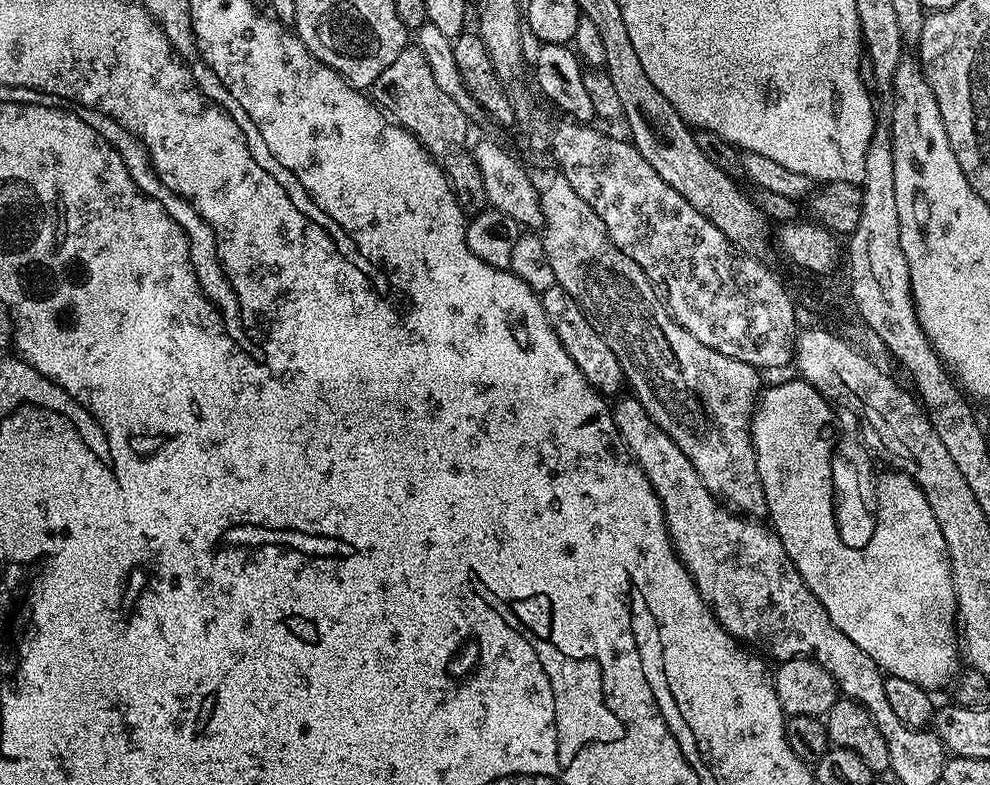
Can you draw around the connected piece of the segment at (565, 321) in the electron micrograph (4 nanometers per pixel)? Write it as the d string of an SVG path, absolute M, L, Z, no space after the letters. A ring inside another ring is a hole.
M557 283L550 286L550 290L542 293L540 301L542 310L546 314L546 322L550 322L550 330L558 334L558 342L562 342L562 350L566 350L570 358L574 358L574 366L582 370L586 382L590 382L590 386L605 398L619 397L626 388L622 366L618 366L618 358L614 358L614 350L606 346L606 342L600 337L600 332L594 330L594 326L578 306L578 302L574 302L574 298L570 298L570 294L566 294L566 290L562 290L562 286Z

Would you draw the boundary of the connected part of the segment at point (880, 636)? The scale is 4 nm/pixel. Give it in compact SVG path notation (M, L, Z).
M799 378L784 380L781 384L774 385L773 388L765 387L761 391L756 411L752 413L750 419L752 421L752 445L758 462L758 478L762 478L762 490L766 494L767 519L770 521L770 527L782 542L782 546L786 546L786 554L790 554L790 562L794 562L798 574L802 574L802 582L810 586L814 598L818 598L826 614L830 614L830 622L838 626L838 630L842 630L842 634L846 634L846 638L850 638L850 642L854 642L858 650L866 650L866 654L874 658L881 672L898 678L907 678L909 682L914 682L914 686L922 686L929 690L944 687L947 689L961 675L962 644L958 639L958 617L956 595L952 585L952 567L948 561L946 538L942 538L942 530L938 530L938 518L934 518L934 510L930 510L930 502L926 502L926 494L922 494L919 486L905 472L888 470L888 480L880 484L880 529L876 532L876 540L872 540L872 548L868 548L868 552L848 552L848 548L840 548L840 540L836 540L836 528L832 528L832 504L828 504L828 471L834 462L832 454L834 440L831 440L832 411L834 408L830 401L821 392L814 390L814 386L810 386L805 380Z

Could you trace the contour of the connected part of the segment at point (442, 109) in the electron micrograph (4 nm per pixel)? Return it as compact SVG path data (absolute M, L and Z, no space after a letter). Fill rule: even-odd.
M417 46L404 48L402 54L398 54L398 58L394 58L394 62L378 74L370 96L381 112L405 128L433 157L440 158L453 149L459 149L468 136L469 118L454 99L434 82L430 64Z

